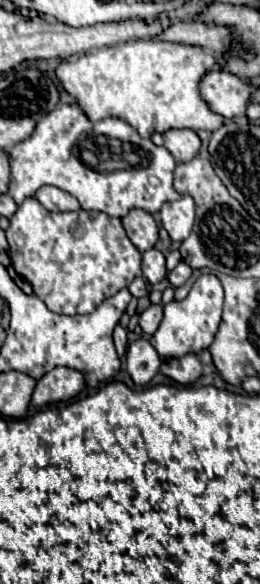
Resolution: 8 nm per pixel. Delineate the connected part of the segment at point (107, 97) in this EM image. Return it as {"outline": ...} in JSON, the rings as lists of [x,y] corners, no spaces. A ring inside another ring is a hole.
{"outline":[[[136,39],[84,53],[76,61],[62,61],[56,67],[56,77],[90,121],[118,117],[128,121],[144,139],[150,139],[154,133],[170,129],[204,129],[212,133],[222,127],[224,117],[208,111],[198,95],[200,77],[214,65],[216,59],[200,47]]]}

